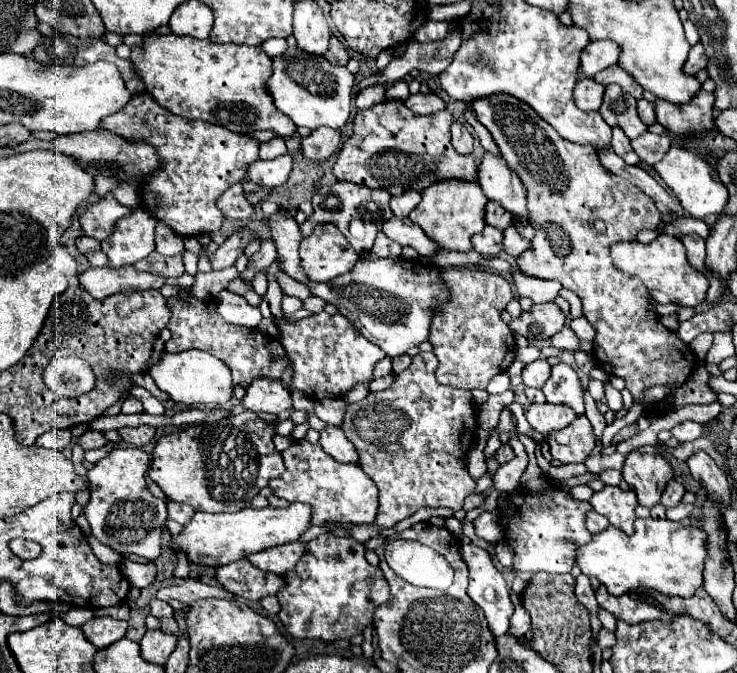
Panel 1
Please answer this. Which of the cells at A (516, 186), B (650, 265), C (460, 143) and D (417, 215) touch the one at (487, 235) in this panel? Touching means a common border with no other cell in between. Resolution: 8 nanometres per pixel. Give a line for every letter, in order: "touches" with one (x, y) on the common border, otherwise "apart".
A: apart
B: apart
C: apart
D: touches (475, 234)

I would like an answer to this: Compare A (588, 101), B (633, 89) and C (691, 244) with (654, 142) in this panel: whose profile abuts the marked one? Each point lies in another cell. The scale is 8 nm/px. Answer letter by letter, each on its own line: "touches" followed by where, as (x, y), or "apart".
A: apart
B: apart
C: apart

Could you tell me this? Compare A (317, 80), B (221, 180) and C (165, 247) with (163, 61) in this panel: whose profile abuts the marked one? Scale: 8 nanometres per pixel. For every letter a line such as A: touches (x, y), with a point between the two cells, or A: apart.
A: touches (272, 98)
B: touches (195, 119)
C: apart

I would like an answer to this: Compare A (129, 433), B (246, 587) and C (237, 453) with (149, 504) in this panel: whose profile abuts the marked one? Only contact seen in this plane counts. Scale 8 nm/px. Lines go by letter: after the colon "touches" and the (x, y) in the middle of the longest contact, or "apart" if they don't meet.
A: touches (131, 446)
B: apart
C: touches (149, 463)

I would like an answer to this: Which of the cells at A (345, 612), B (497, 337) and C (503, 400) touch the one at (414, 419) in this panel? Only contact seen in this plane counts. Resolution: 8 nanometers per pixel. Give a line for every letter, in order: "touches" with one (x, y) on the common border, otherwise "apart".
A: touches (356, 539)
B: touches (445, 384)
C: touches (477, 417)

